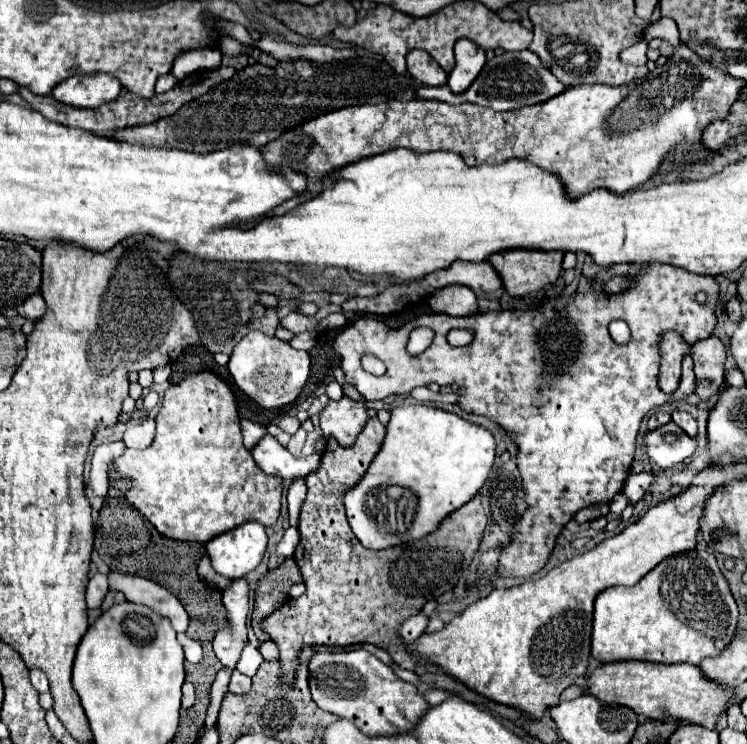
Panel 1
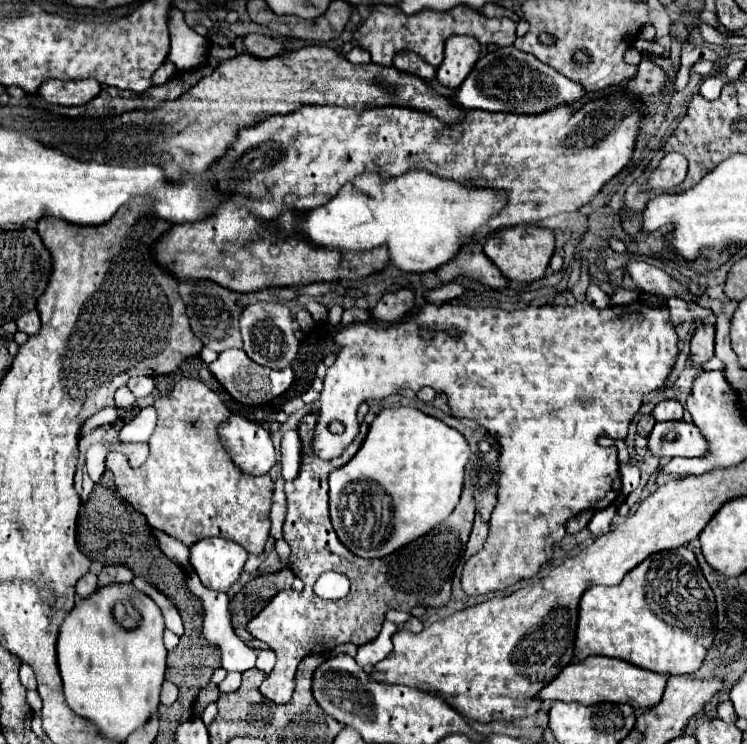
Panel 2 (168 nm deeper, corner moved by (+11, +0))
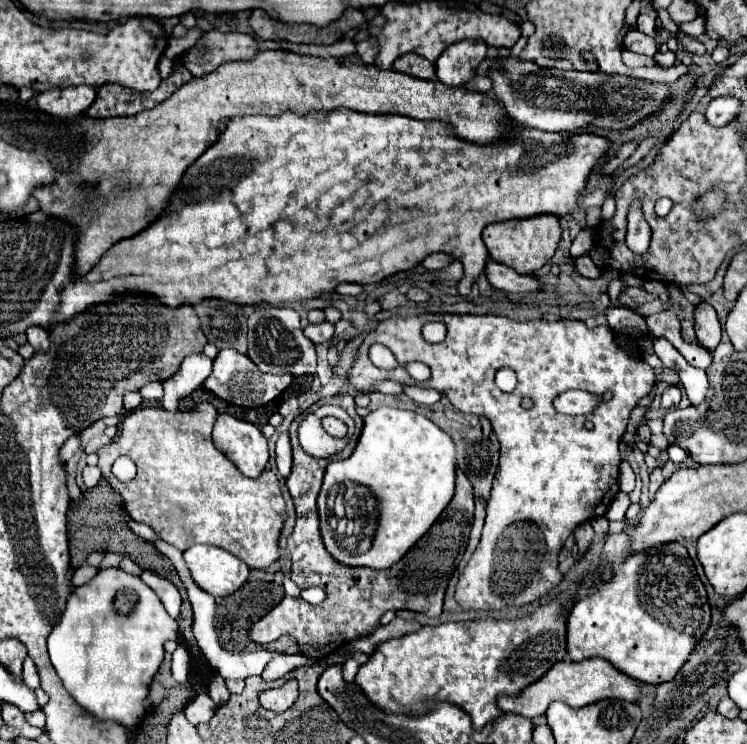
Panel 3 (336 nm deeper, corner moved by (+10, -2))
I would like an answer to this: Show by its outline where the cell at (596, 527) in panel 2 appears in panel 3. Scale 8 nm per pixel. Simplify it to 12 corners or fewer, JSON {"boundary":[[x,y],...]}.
{"boundary":[[682,543],[628,555],[566,619],[572,661],[672,681],[710,625]]}

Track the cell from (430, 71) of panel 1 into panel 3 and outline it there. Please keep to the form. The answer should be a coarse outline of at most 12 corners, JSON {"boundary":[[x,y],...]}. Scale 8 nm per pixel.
{"boundary":[[406,53],[392,65],[394,71],[418,79],[436,79],[434,63]]}

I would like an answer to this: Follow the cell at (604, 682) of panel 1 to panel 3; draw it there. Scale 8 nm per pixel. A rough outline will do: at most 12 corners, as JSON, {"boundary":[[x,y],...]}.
{"boundary":[[602,659],[556,663],[498,709],[532,719],[552,701],[636,701],[638,683]]}

